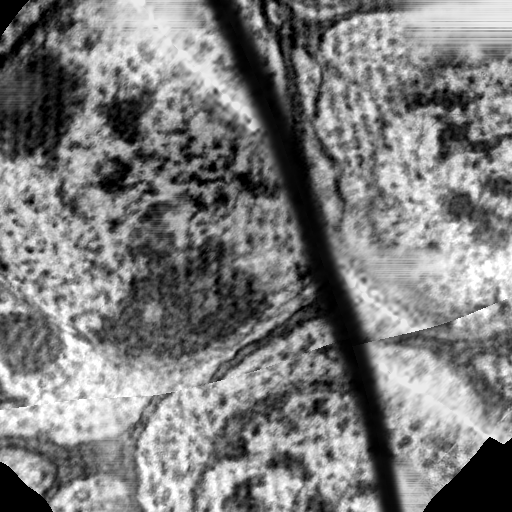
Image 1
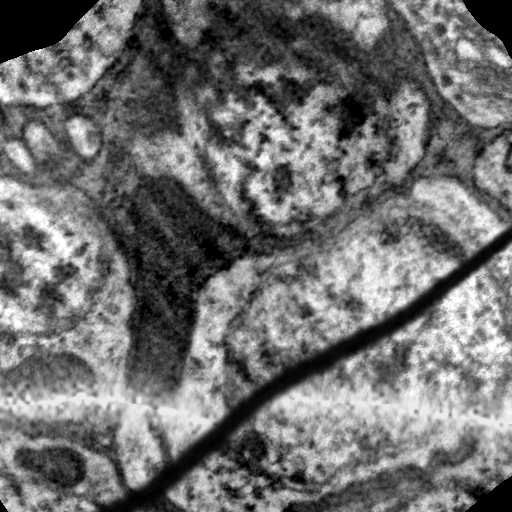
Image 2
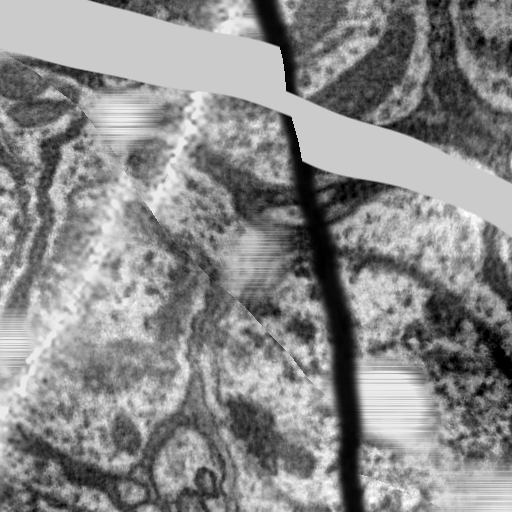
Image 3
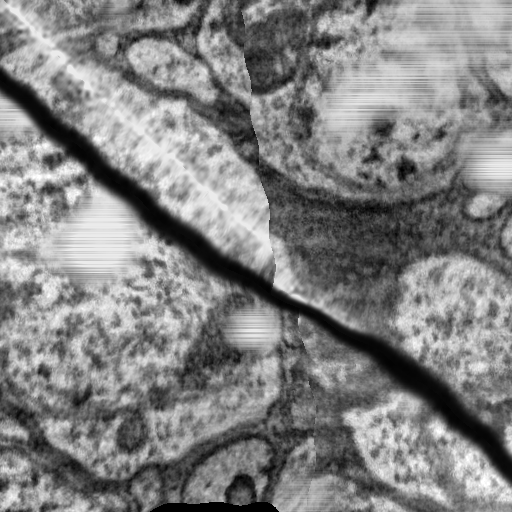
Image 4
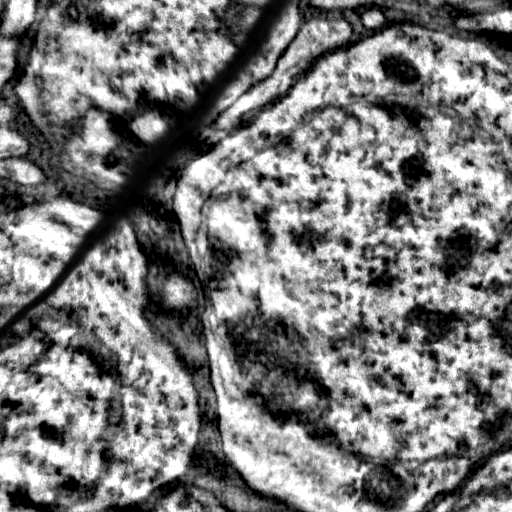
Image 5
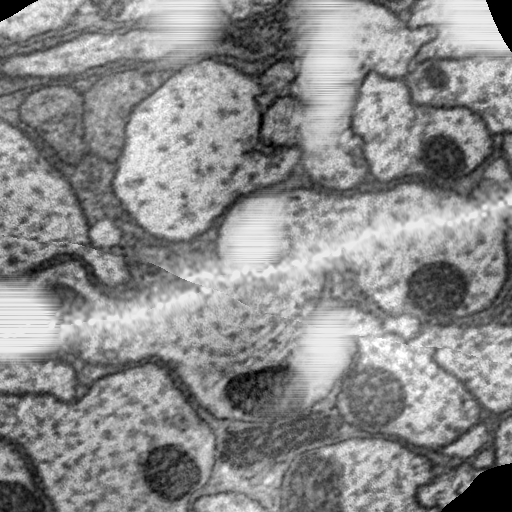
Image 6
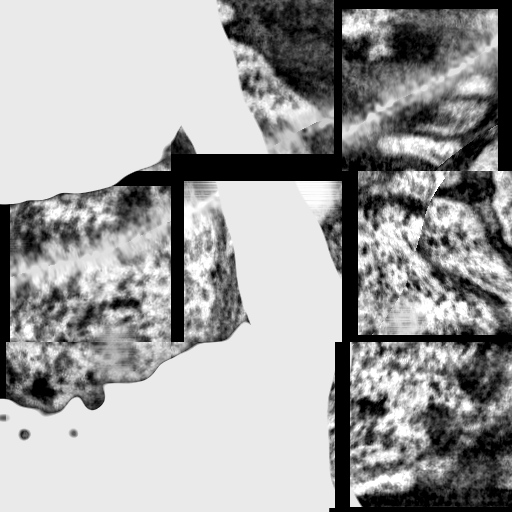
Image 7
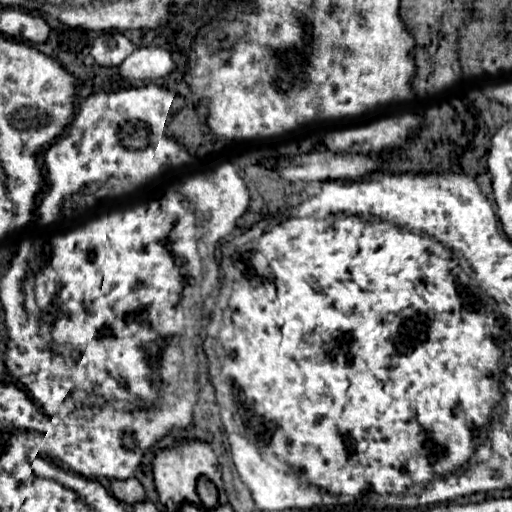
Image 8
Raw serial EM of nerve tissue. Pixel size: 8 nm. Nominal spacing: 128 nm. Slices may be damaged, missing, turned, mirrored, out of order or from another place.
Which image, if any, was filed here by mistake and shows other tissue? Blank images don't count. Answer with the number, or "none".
6

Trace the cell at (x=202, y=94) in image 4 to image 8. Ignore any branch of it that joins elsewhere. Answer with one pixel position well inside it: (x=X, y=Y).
(x=148, y=64)

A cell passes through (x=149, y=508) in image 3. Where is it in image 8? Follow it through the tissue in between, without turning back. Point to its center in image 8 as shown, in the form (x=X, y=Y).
(x=143, y=511)

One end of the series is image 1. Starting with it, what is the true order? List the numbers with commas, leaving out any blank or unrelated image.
1, 5, 4, 2, 7, 8, 3

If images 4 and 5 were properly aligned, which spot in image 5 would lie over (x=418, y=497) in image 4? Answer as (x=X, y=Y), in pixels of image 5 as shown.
(x=88, y=493)

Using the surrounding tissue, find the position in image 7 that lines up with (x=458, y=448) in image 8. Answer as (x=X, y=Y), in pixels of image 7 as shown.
(x=468, y=449)

